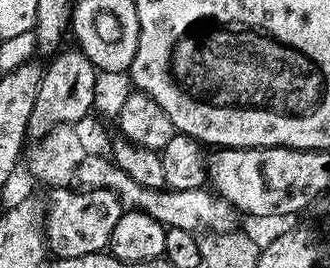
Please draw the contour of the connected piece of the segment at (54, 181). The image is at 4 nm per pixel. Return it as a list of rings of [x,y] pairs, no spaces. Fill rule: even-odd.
[[[73,126],[57,127],[48,132],[43,139],[33,144],[34,148],[27,150],[24,155],[24,163],[30,166],[30,171],[42,183],[47,183],[47,188],[68,187],[71,189],[89,189],[103,187],[118,195],[127,208],[144,211],[146,214],[156,217],[166,228],[188,229],[195,233],[213,229],[222,233],[235,226],[236,212],[227,199],[210,189],[197,187],[196,189],[180,189],[171,191],[163,189],[148,189],[144,185],[136,185],[128,173],[124,173],[115,167],[109,158],[100,155],[87,154],[84,146],[76,137]]]

